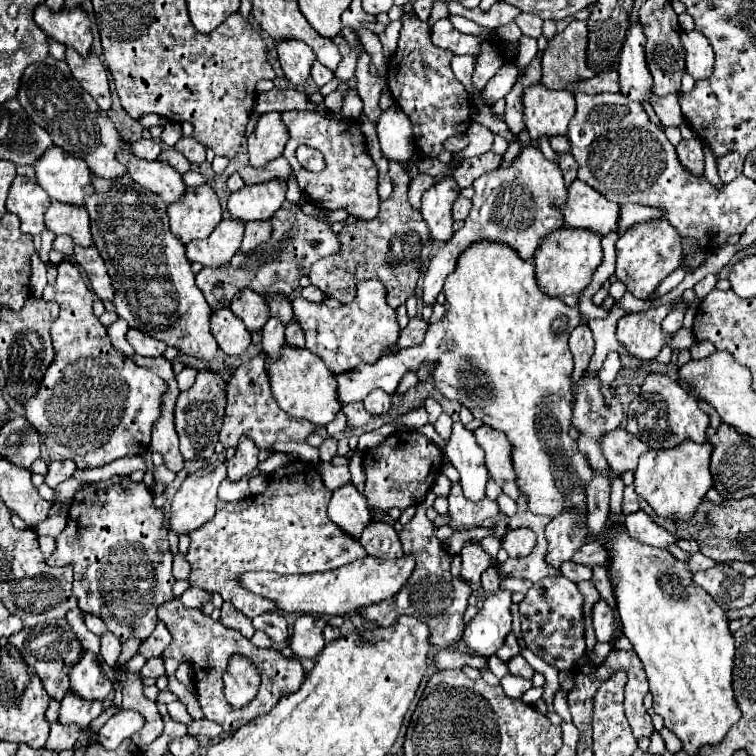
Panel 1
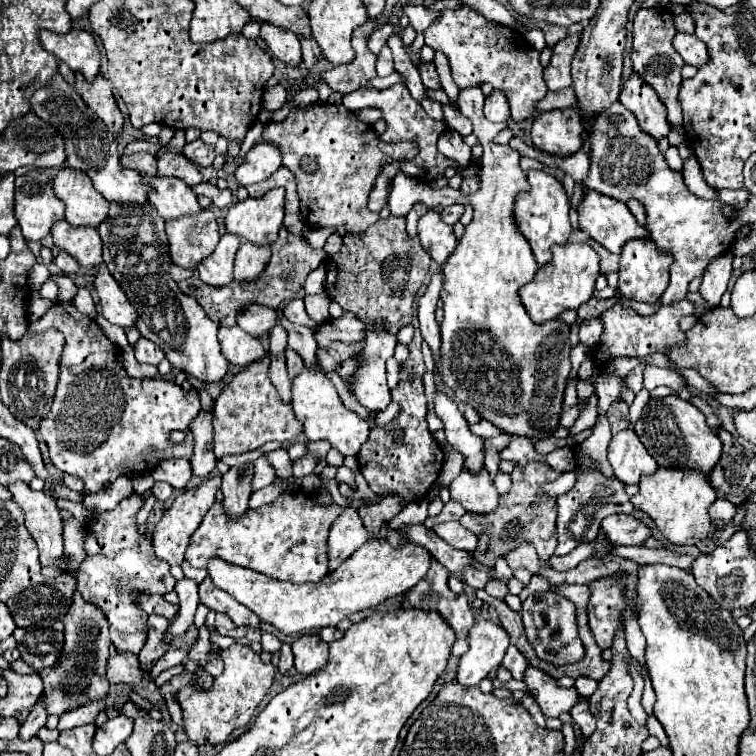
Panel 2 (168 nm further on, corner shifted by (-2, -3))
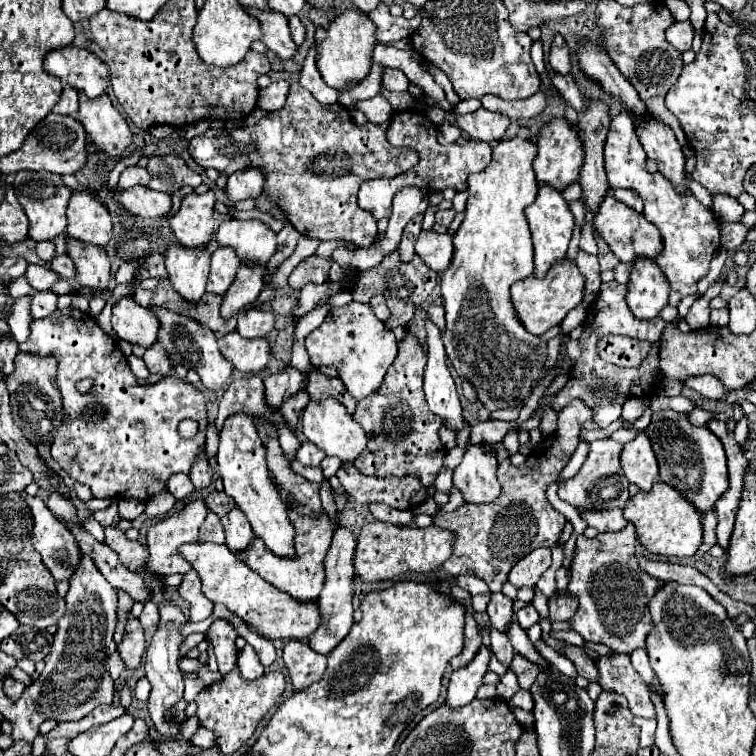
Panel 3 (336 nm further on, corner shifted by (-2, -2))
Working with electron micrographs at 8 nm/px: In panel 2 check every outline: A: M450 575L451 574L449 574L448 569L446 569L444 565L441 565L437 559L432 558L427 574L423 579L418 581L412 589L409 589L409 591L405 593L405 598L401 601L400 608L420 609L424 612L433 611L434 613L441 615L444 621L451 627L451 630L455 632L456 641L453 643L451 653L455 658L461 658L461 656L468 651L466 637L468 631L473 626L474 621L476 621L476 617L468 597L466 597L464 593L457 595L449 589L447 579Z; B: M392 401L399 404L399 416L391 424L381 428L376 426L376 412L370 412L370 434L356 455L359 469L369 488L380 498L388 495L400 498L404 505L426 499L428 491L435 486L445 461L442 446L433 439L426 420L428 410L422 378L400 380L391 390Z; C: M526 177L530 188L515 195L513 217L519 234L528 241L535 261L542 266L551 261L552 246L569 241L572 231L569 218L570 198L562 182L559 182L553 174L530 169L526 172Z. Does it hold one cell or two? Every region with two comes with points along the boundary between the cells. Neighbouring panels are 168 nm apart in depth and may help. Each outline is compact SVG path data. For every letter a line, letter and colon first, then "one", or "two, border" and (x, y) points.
A: one
B: one
C: one

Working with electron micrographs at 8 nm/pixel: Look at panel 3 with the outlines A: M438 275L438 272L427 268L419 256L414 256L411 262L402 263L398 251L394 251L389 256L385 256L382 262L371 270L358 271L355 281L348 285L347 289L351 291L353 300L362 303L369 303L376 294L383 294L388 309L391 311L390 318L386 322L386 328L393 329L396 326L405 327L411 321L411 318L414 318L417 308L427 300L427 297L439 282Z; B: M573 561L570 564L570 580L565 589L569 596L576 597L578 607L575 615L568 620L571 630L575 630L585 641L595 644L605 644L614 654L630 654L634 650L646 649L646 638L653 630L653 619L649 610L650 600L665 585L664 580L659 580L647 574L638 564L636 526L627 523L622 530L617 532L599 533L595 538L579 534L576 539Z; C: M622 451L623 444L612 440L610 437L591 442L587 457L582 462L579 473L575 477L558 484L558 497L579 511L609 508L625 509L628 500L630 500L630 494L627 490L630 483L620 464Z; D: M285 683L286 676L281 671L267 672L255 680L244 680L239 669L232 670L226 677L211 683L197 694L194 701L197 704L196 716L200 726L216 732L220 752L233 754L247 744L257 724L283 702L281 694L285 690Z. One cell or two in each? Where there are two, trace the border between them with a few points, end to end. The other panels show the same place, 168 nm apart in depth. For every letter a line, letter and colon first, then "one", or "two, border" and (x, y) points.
A: one
B: one
C: one
D: one

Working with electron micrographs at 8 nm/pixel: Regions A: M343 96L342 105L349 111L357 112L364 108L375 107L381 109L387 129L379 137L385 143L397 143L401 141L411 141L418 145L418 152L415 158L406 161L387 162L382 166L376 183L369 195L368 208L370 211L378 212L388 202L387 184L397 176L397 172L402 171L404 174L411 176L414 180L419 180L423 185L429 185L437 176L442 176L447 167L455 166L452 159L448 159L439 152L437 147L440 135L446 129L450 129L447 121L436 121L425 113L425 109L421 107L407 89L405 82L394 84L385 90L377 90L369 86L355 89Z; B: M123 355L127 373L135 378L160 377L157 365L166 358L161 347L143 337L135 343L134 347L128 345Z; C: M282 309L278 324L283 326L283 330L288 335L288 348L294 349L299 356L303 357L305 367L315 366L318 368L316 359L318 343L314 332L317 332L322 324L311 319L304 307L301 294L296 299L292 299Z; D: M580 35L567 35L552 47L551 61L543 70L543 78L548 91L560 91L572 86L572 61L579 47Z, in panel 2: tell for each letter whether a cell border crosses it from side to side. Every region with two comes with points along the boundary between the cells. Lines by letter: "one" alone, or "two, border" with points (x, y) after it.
A: one
B: two, border (134, 347), (133, 354), (140, 362), (156, 366)
C: two, border (281, 316), (308, 326), (314, 331)
D: one

